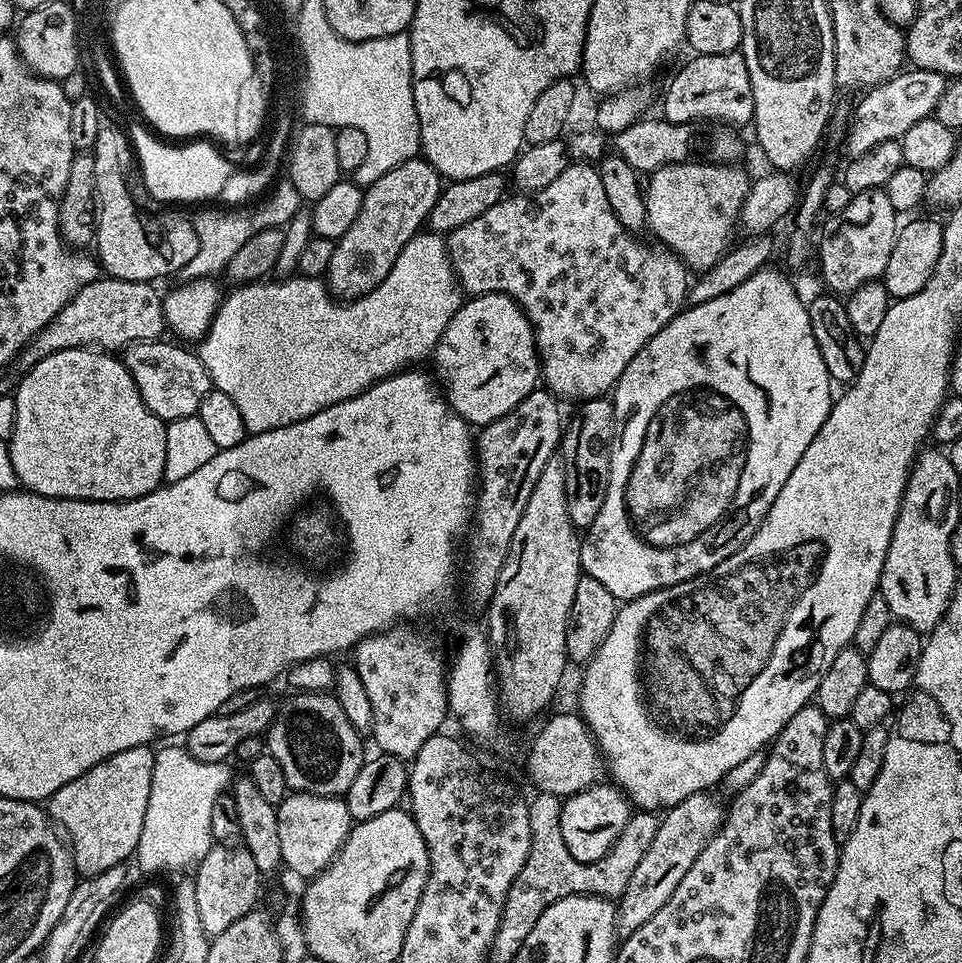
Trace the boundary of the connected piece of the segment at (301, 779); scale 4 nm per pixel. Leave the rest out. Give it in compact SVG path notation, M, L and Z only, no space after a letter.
M297 691L283 705L279 705L276 718L266 733L266 748L272 757L282 766L286 782L292 792L309 792L315 796L343 797L350 790L350 782L358 778L358 770L366 759L361 733L350 726L342 706L338 706L335 695L323 692Z

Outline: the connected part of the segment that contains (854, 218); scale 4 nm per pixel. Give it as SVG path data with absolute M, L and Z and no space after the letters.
M875 188L855 193L846 210L829 215L823 221L818 232L818 248L820 244L820 272L828 283L829 293L847 294L858 290L858 286L883 277L890 250L896 241L896 220L898 214L894 206L890 206L890 198Z

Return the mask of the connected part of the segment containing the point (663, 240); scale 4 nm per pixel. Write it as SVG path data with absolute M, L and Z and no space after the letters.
M691 159L684 160L680 164L667 164L662 166L656 172L651 173L647 177L646 187L643 189L643 196L646 208L646 214L648 215L647 227L652 230L653 234L657 236L659 243L663 247L667 248L669 252L680 258L680 261L687 264L689 269L695 270L697 268L697 273L703 274L717 264L720 259L725 256L725 253L729 251L730 243L728 244L728 239L731 238L735 232L738 232L738 225L740 222L740 211L744 205L744 199L748 193L748 188L750 185L750 176L747 176L740 168L734 168L735 165L726 162L711 162L712 164L692 164Z

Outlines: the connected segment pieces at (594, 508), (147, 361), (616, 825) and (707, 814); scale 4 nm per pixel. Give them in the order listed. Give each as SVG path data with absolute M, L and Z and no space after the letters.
M611 399L585 400L579 405L576 417L567 421L562 432L562 459L566 474L566 506L570 522L577 530L586 530L598 518L602 502L606 498L606 486L610 474L608 453L614 439L614 406Z
M164 338L143 340L129 344L122 352L124 365L138 386L138 394L142 394L142 402L146 402L148 409L165 422L197 415L202 398L213 391L212 380L199 355L195 351L187 352L176 344L167 344L166 341Z
M612 782L595 784L567 797L560 805L560 829L566 850L578 862L596 864L611 852L634 815L634 805Z
M711 791L690 794L690 798L682 798L673 808L667 809L659 817L660 825L654 834L654 842L650 842L650 850L642 854L642 862L634 868L629 884L616 904L616 935L623 938L634 934L642 922L650 922L666 902L670 902L670 894L678 890L678 882L686 878L686 870L694 866L698 854L716 837L724 824L726 804Z

